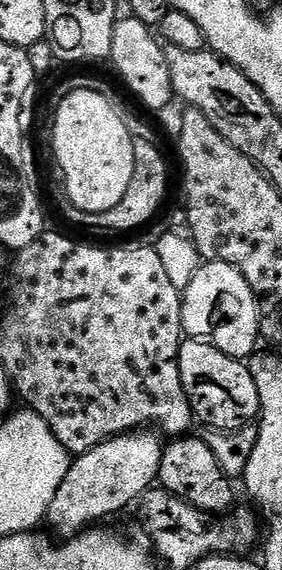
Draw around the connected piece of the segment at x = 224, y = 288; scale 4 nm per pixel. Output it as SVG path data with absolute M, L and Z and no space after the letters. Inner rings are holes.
M209 260L194 275L182 293L182 321L189 338L209 341L227 356L244 361L252 357L260 343L258 297L233 266Z

